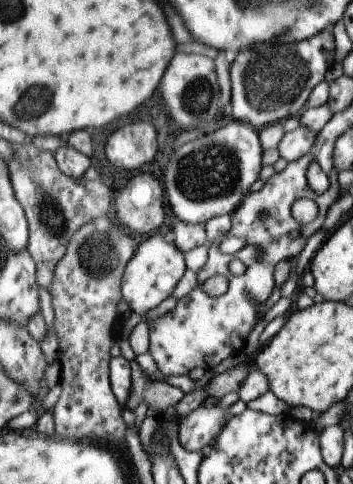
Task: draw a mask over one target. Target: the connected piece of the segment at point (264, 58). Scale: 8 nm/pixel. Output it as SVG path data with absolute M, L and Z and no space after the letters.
M329 28L294 43L254 43L238 50L228 69L232 120L249 124L258 132L267 124L283 122L294 117L300 108L304 108L304 102L312 88L324 80L324 73L334 63L334 55L335 44Z

